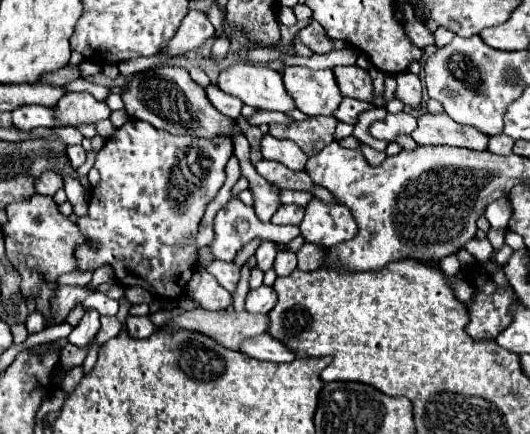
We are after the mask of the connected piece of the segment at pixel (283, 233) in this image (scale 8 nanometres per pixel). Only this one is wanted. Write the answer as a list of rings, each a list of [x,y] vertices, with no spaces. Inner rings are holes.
[[[230,199],[214,217],[214,239],[210,243],[210,253],[220,261],[232,261],[236,251],[252,239],[274,239],[276,243],[290,243],[298,235],[298,227],[278,227],[274,223],[262,223],[252,207],[244,205],[240,199]]]

